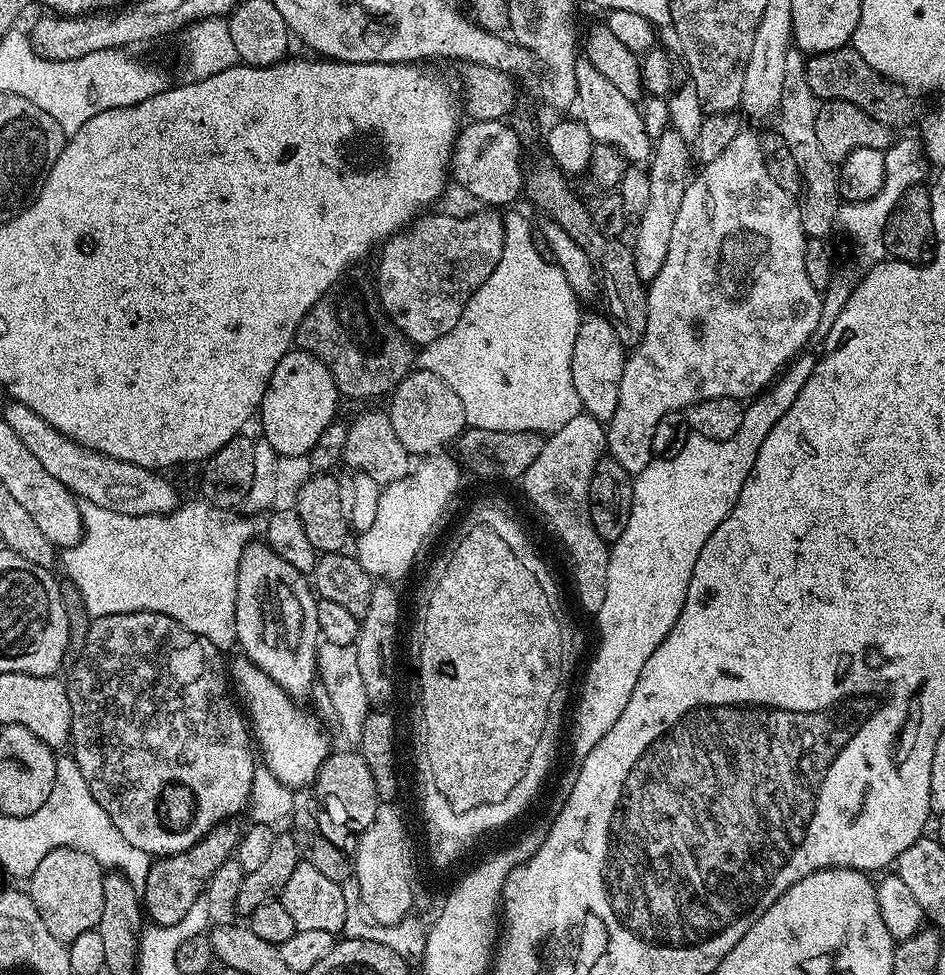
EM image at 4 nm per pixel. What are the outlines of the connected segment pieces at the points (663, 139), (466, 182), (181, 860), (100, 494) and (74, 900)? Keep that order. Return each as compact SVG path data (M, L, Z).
M666 130L656 140L656 153L652 161L646 164L646 171L649 176L650 198L649 204L638 217L640 225L636 228L636 244L632 248L634 265L638 270L638 277L645 282L651 282L662 270L662 262L666 262L666 250L670 250L670 233L674 231L674 218L678 218L678 206L682 206L682 194L686 194L686 186L690 179L688 172L688 152L690 156L690 144L682 139L676 131Z
M472 120L465 123L452 142L450 172L455 183L466 186L466 190L470 190L470 194L474 194L481 205L491 206L496 210L500 210L503 204L512 204L516 199L521 199L526 176L523 171L520 173L520 140L521 133L504 120Z
M225 822L211 828L193 848L173 856L162 856L152 861L152 868L142 890L142 908L153 925L176 924L196 900L201 899L208 880L228 860L233 859L236 845L240 843L241 825Z
M8 402L2 412L2 418L13 428L14 434L22 438L22 443L30 449L30 454L42 462L42 467L54 474L62 486L66 486L72 495L81 501L102 506L102 510L114 510L114 514L130 514L131 516L166 516L175 512L182 503L182 497L176 488L167 480L167 475L159 471L134 466L130 462L122 462L118 458L110 458L106 454L96 452L92 448L74 442L66 434L54 430L46 418L34 414L30 406Z
M55 848L38 862L38 870L27 877L26 891L34 902L34 910L46 922L46 930L65 946L72 943L78 934L93 931L102 918L102 882L105 869L93 856L73 848Z

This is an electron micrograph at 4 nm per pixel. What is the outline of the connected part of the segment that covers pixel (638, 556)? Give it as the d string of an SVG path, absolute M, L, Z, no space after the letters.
M801 352L771 387L745 407L742 426L734 438L711 440L689 435L678 455L654 458L635 477L626 530L622 530L622 538L611 545L608 554L606 571L611 576L608 599L603 611L594 616L594 626L604 634L603 648L596 662L586 666L591 675L582 699L574 705L576 725L572 728L571 753L575 757L583 759L606 738L622 710L626 710L642 666L646 666L650 654L658 650L674 622L678 622L678 614L682 614L686 602L690 574L694 574L694 562L698 562L706 538L714 534L734 502L738 502L738 494L742 494L742 486L766 434L794 406L794 398L802 394L802 386L806 386L806 378L810 378L817 362L817 357L810 352Z

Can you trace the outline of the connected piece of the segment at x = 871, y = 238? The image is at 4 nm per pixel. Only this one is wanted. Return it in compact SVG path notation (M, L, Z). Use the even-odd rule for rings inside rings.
M893 139L892 144L883 149L883 153L885 158L885 178L884 184L878 192L868 200L841 203L836 215L839 231L844 231L852 239L852 244L856 247L856 260L861 264L861 269L864 270L885 259L884 231L886 230L886 222L890 218L898 198L916 184L924 184L926 180L924 175L928 172L929 157L926 155L926 149L919 139Z

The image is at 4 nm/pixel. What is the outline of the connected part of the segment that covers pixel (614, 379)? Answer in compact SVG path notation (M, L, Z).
M585 315L578 326L578 338L574 338L572 355L574 390L580 399L581 409L601 422L611 420L614 410L618 410L618 386L622 386L626 349L616 330L616 325L607 315Z

